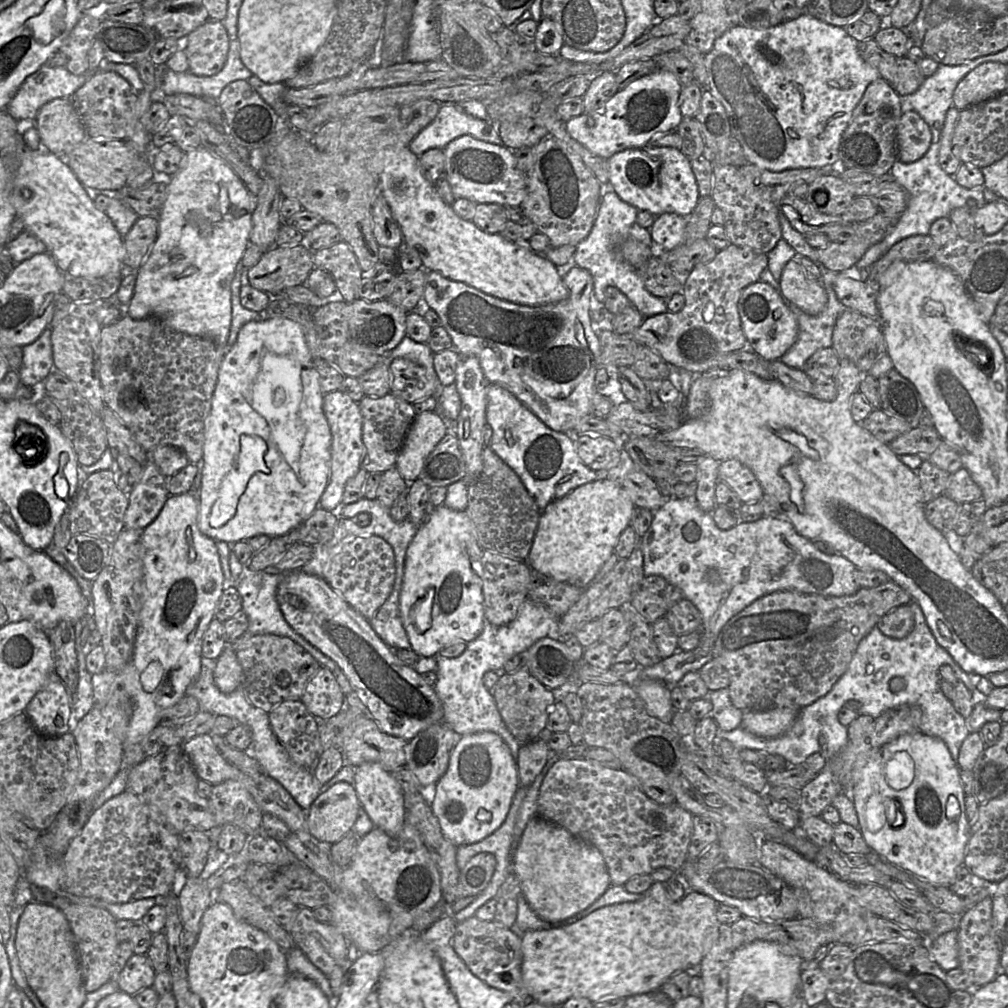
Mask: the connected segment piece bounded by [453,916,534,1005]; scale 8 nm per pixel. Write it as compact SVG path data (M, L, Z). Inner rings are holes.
M472 916L456 923L453 947L469 970L489 986L519 996L524 1001L521 1004L527 1005L534 999L529 995L522 979L521 944L520 935L495 921L484 921Z

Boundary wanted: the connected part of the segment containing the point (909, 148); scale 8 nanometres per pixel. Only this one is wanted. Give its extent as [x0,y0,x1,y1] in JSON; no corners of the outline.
[897,109,932,163]

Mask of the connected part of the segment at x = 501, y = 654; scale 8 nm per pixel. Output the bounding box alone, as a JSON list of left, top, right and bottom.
[433,598,566,762]

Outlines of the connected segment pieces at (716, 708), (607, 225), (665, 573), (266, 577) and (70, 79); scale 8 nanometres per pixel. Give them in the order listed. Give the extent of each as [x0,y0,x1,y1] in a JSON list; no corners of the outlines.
[[706,688,744,731],[573,188,667,317],[638,496,859,686],[234,570,340,670],[6,64,92,121]]

